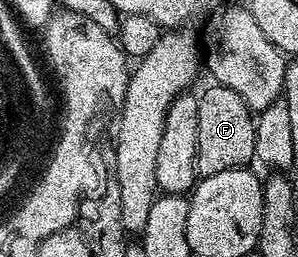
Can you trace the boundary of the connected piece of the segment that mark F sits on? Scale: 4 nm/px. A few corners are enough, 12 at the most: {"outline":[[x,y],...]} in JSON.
{"outline":[[235,90],[197,96],[198,177],[255,157],[255,116]]}

